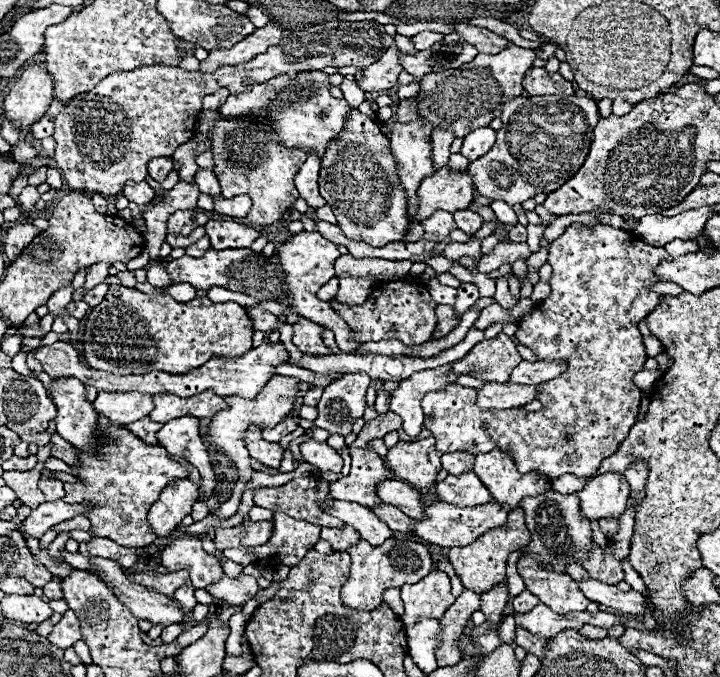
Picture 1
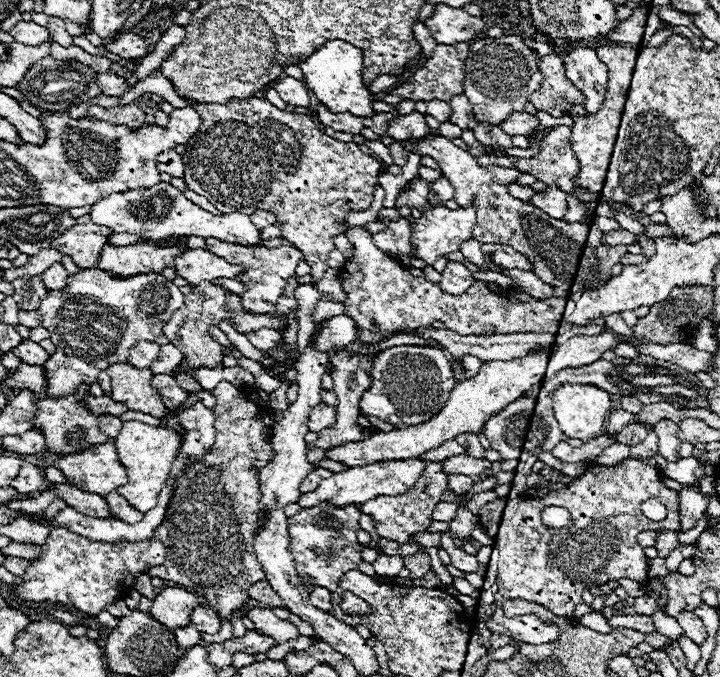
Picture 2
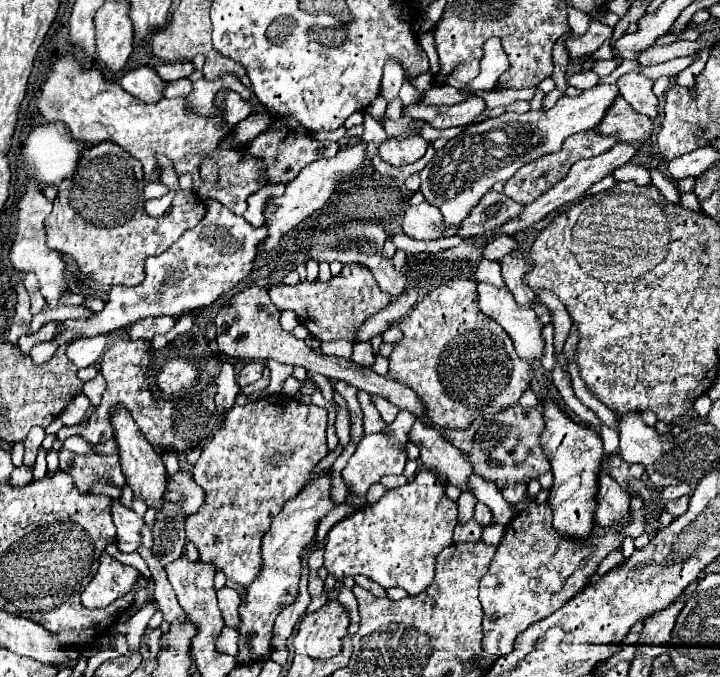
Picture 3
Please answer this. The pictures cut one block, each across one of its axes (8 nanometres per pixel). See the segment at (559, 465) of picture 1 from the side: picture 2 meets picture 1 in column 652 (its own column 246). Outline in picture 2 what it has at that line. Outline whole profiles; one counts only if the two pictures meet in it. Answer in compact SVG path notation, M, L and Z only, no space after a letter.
M206 238L208 250L216 252L216 256L224 256L230 264L240 264L244 266L244 276L238 276L240 282L248 286L248 292L240 296L244 308L248 312L276 312L276 300L280 296L282 280L288 280L294 276L294 270L300 260L304 260L304 254L298 252L294 246L278 246L278 248L266 248L266 246L240 246L240 244L228 244L220 242L216 238Z

